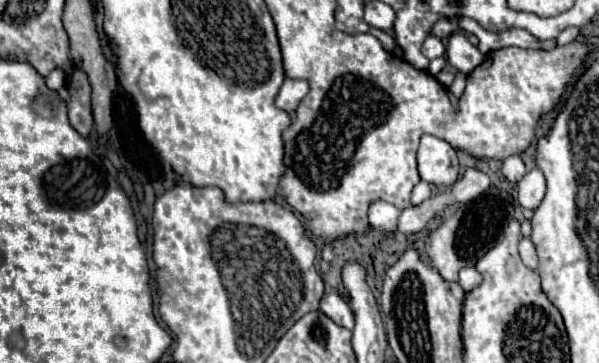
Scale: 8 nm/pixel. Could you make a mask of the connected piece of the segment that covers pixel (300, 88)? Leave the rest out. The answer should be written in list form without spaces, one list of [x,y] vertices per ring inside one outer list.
[[[286,78],[278,96],[276,96],[276,106],[286,110],[288,114],[292,114],[306,94],[308,94],[308,82],[306,80]]]

